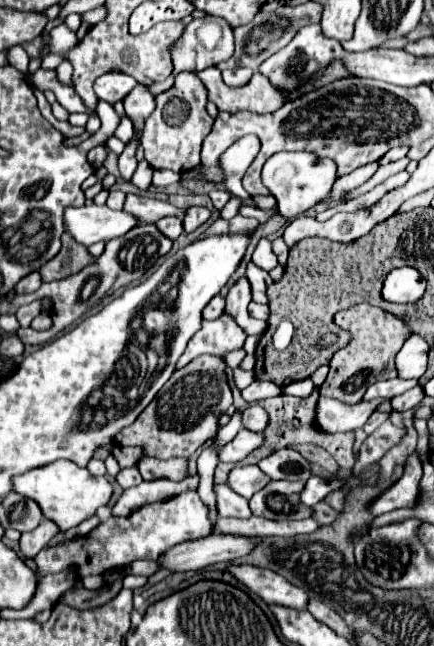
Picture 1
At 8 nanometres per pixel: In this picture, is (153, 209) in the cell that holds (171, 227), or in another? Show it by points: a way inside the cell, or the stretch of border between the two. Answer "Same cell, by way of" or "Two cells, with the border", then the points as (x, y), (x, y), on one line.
Two cells, with the border (155, 224), (157, 220), (161, 220), (161, 218), (171, 216), (177, 217), (179, 220), (182, 221)

